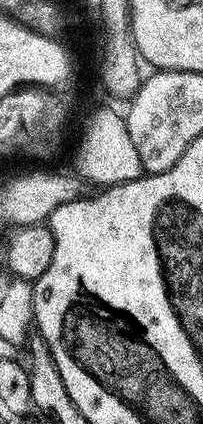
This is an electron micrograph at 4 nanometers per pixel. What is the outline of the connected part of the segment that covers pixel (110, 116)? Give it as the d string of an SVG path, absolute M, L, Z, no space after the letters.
M108 106L94 109L84 120L71 171L85 183L94 182L106 188L132 182L143 177L144 166L139 160L138 146L132 143L125 117Z

